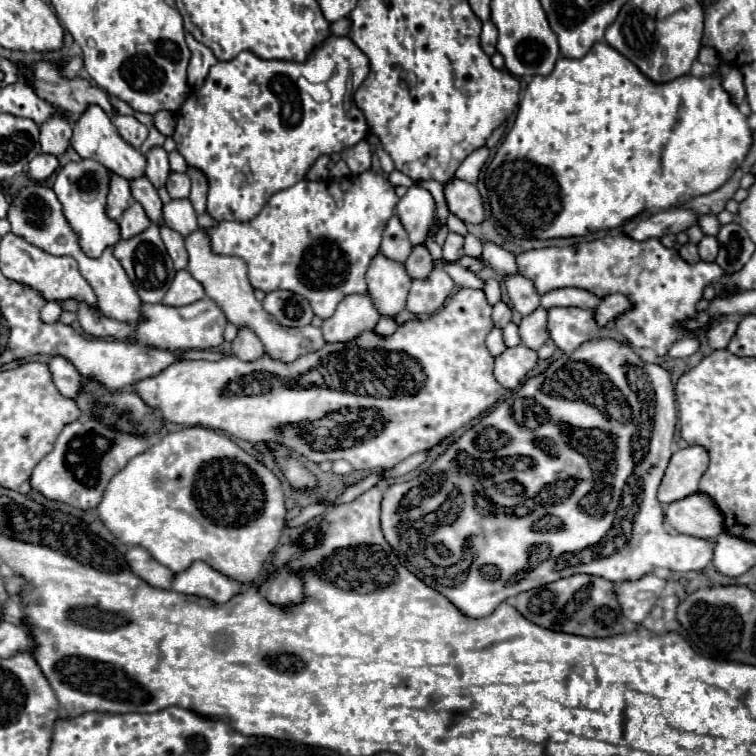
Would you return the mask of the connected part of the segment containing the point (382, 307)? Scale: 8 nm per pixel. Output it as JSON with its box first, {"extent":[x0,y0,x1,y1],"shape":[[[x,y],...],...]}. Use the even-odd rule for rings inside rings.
{"extent":[367,254,411,318],"shape":[[[379,254],[367,270],[367,286],[369,298],[375,304],[377,312],[381,316],[395,318],[405,308],[411,278],[407,278],[403,266]]]}

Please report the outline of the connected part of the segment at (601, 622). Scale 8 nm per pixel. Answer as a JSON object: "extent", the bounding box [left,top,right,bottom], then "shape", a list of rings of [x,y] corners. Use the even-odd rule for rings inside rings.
{"extent":[515,574,623,638],"shape":[[[575,574],[557,582],[551,582],[547,586],[523,592],[515,598],[515,608],[531,622],[549,628],[549,630],[561,630],[569,634],[579,636],[593,636],[593,638],[605,638],[621,634],[623,628],[623,614],[617,604],[613,584],[599,576],[589,574]]]}

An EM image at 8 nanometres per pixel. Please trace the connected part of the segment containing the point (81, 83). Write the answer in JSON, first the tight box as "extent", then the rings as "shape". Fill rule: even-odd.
{"extent":[33,62,113,116],"shape":[[[37,62],[33,90],[53,106],[69,110],[75,116],[85,114],[91,106],[101,106],[103,112],[113,114],[113,104],[109,102],[105,90],[93,86],[81,76],[73,80],[63,80],[53,62]]]}

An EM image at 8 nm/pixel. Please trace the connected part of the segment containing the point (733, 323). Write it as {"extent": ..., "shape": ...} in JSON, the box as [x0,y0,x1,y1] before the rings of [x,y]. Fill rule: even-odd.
{"extent":[707,318,737,350],"shape":[[[729,318],[729,320],[725,320],[725,322],[721,322],[721,324],[713,326],[713,328],[709,328],[707,330],[709,346],[713,350],[723,350],[729,344],[729,340],[733,338],[735,330],[737,330],[737,320],[735,318]]]}

